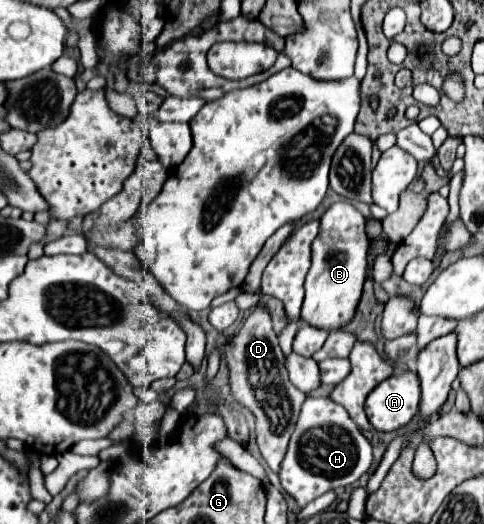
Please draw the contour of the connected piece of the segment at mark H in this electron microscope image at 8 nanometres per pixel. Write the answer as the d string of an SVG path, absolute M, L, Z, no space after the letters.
M307 396L301 406L295 432L289 440L287 454L279 470L279 480L283 490L295 498L299 508L303 508L327 490L357 482L369 470L371 462L371 444L359 426L349 418L345 408L329 398Z

